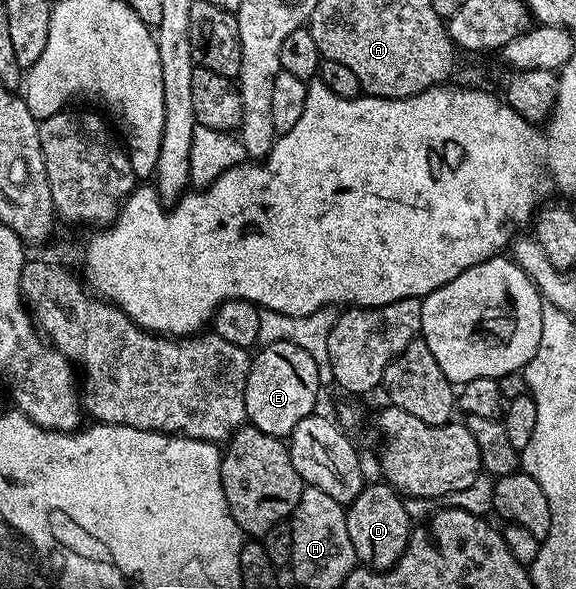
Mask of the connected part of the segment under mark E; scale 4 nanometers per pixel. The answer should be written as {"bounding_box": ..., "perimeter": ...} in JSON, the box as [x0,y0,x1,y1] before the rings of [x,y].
{"bounding_box":[245,342,321,439],"perimeter":[[[268,342],[262,349],[252,357],[245,384],[247,422],[261,428],[261,432],[286,439],[305,416],[316,413],[315,401],[321,389],[317,364],[313,364],[313,356],[305,348],[292,342]]]}

